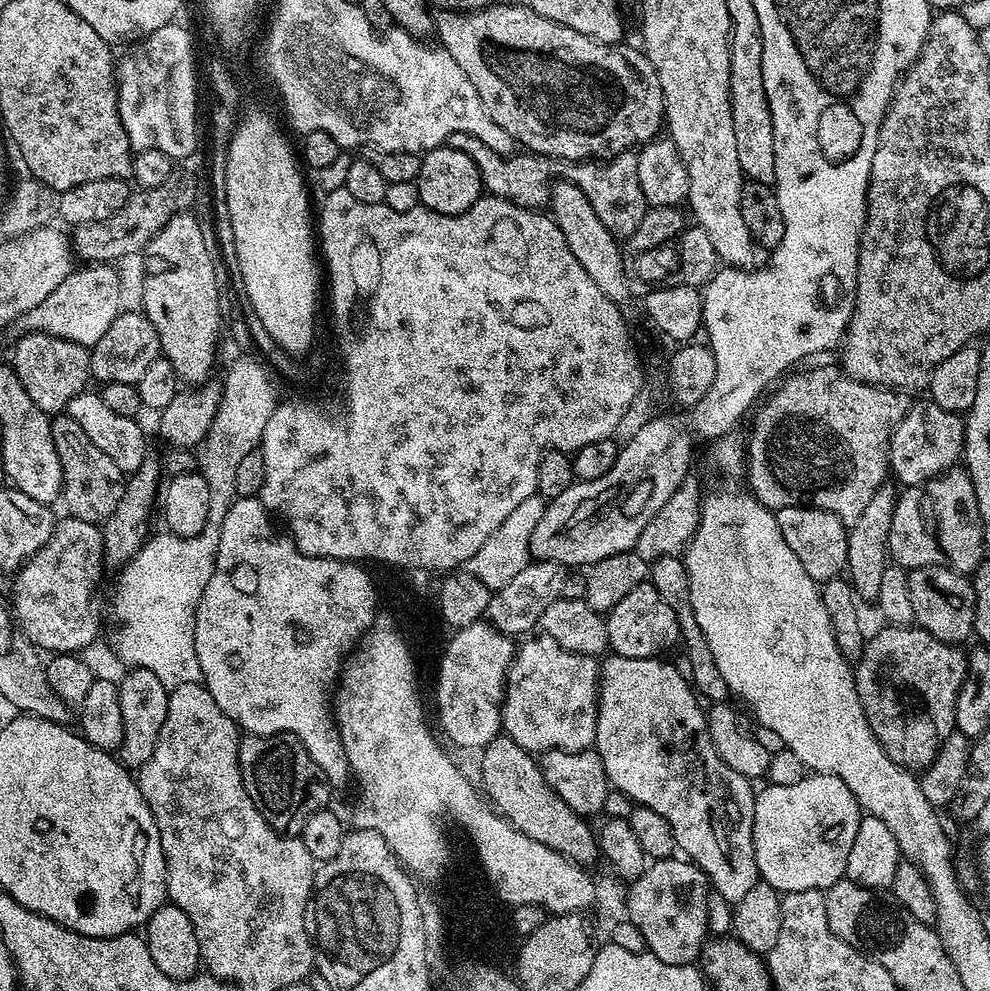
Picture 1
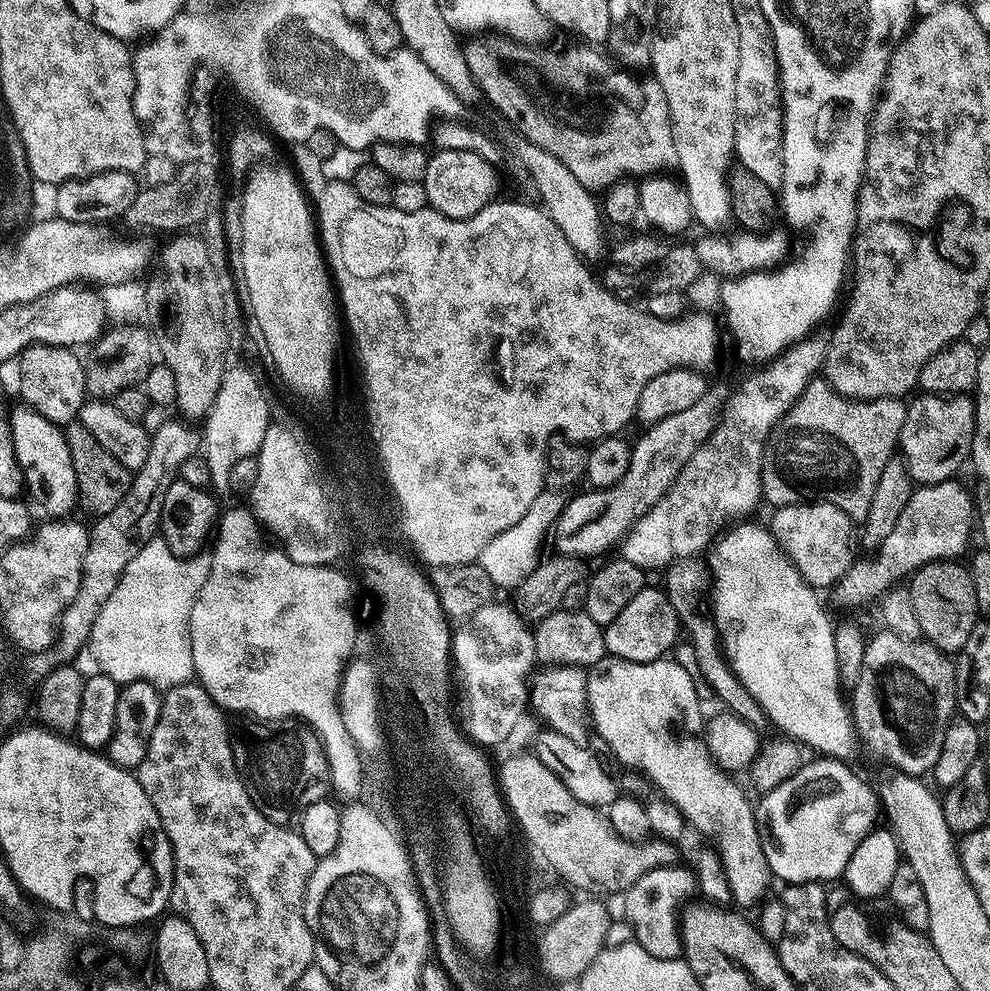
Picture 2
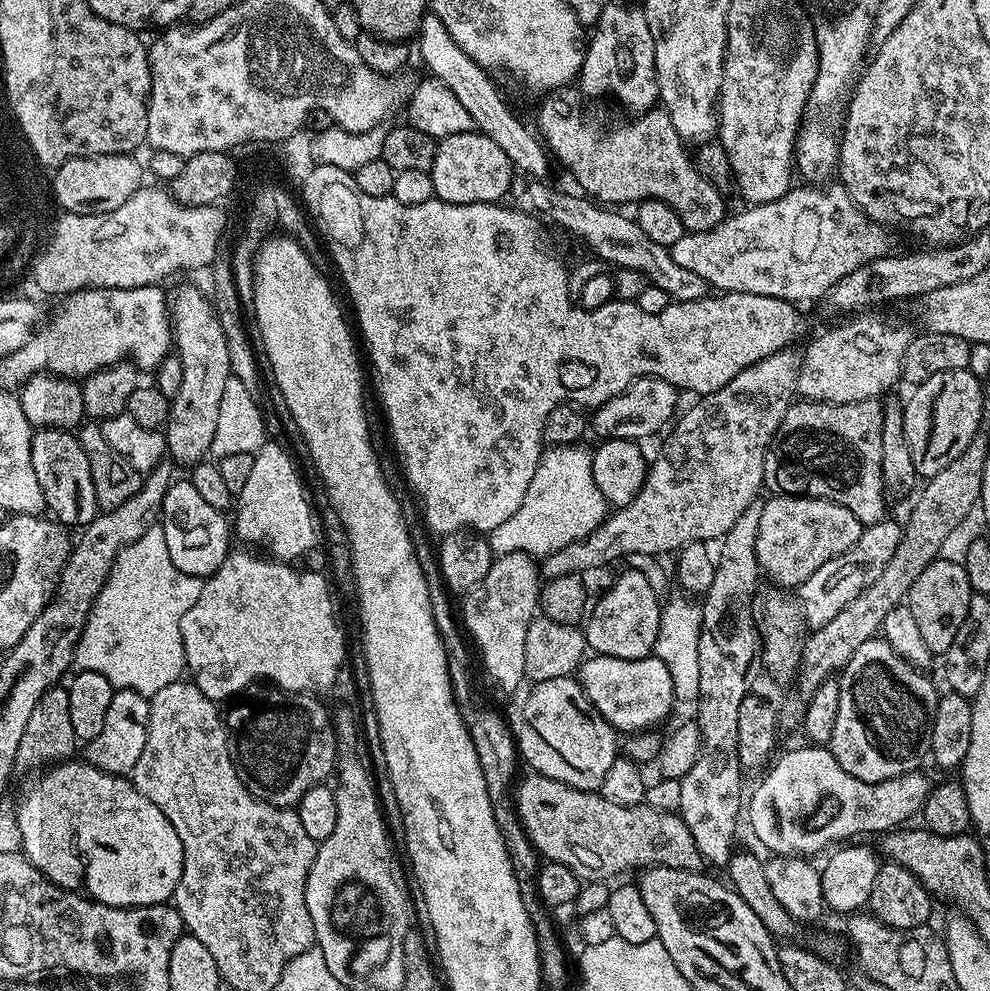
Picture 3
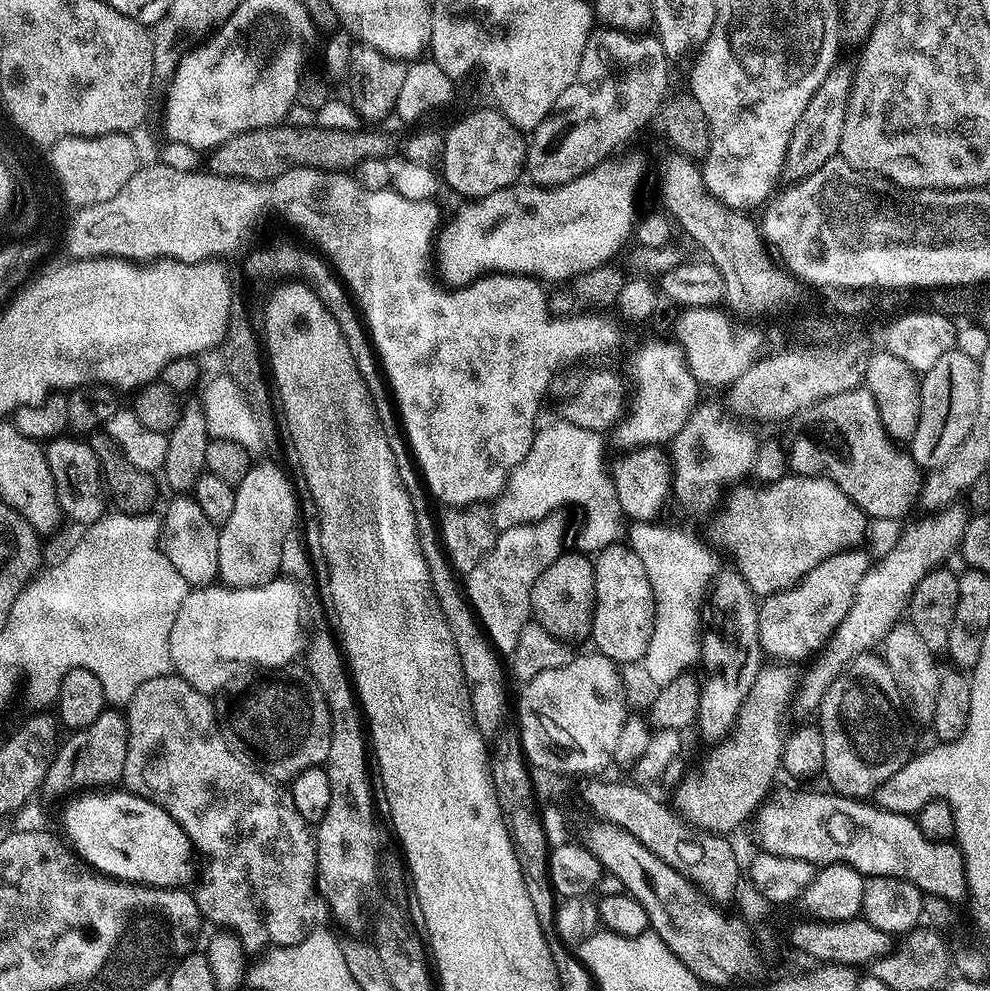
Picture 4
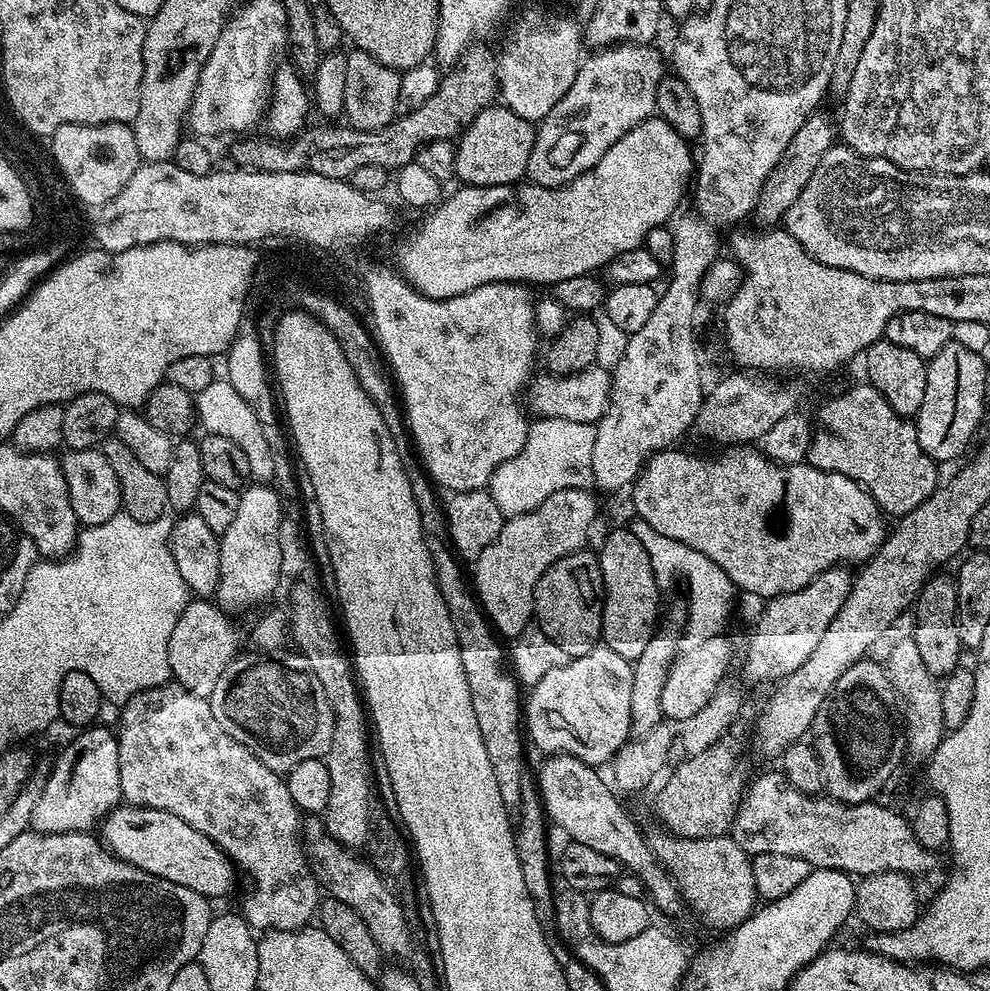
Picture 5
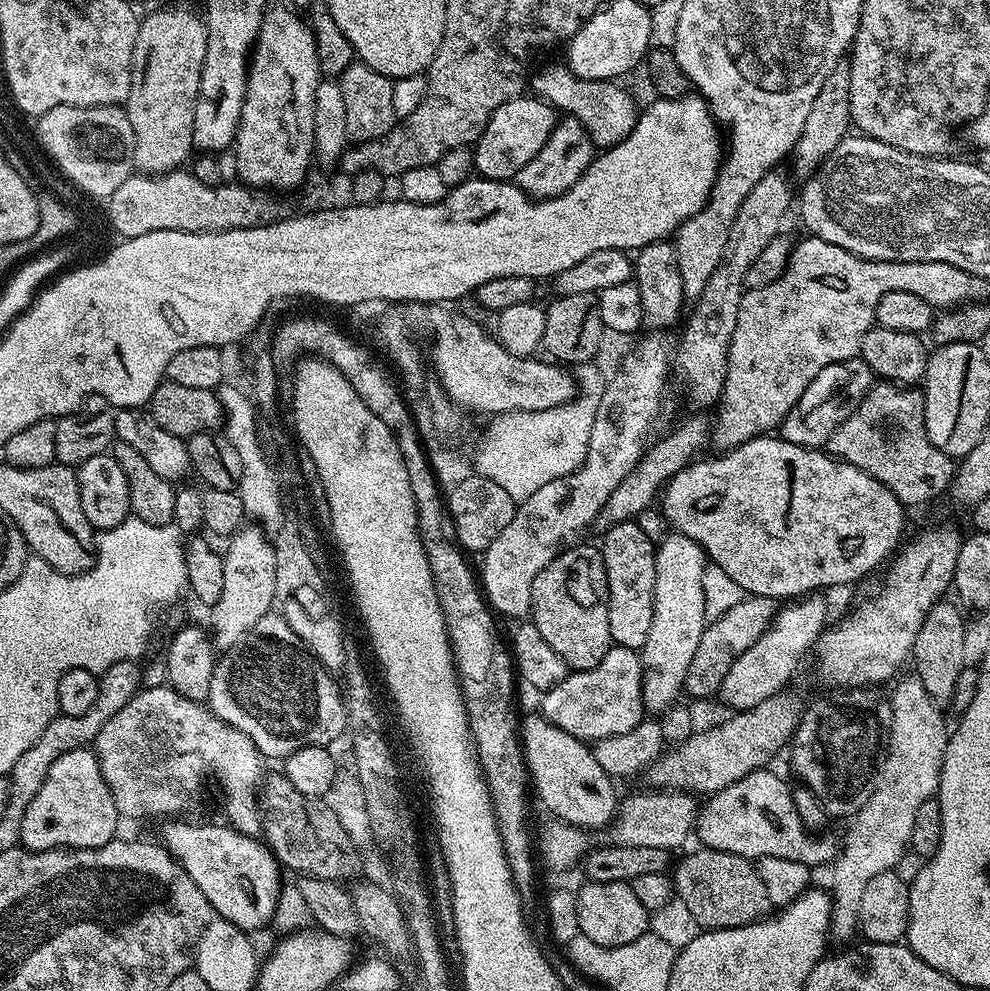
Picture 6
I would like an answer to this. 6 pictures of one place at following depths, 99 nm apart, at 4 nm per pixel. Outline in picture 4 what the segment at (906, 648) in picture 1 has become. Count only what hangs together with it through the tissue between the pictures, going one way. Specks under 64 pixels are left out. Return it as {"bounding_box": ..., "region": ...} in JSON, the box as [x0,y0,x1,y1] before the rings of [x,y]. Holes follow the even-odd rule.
{"bounding_box":[818,654,916,798],"region":[[[865,654],[848,661],[844,671],[826,690],[818,709],[818,723],[826,742],[822,776],[823,779],[828,779],[828,784],[832,787],[829,789],[833,793],[849,798],[871,797],[876,788],[882,786],[882,782],[898,774],[898,770],[902,770],[902,766],[906,766],[906,762],[916,755],[916,724],[907,707],[909,708],[906,697],[883,655]]]}

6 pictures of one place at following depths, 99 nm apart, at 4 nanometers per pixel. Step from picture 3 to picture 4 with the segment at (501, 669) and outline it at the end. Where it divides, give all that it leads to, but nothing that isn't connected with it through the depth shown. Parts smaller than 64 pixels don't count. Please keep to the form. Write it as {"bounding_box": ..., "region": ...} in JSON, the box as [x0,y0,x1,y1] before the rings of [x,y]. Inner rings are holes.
{"bounding_box":[466,518,565,657],"region":[[[549,518],[538,524],[523,524],[499,533],[488,556],[466,573],[466,595],[493,648],[501,657],[511,657],[518,646],[522,626],[532,619],[534,582],[542,578],[542,570],[565,551],[564,524],[560,518]]]}

